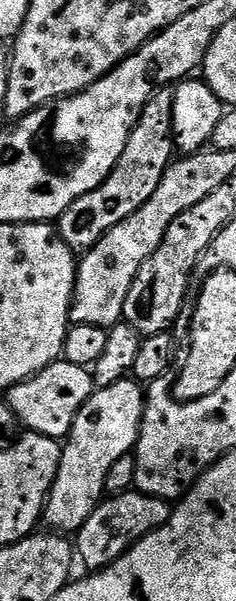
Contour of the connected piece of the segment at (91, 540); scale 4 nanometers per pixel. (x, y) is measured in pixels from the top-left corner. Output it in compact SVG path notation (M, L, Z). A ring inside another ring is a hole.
M126 491L106 496L97 504L95 511L75 534L75 553L86 565L86 570L106 569L112 561L119 559L139 539L151 531L163 527L169 521L170 502L152 497L146 493Z

